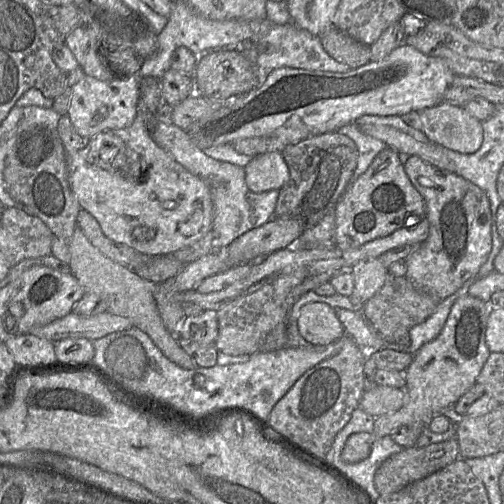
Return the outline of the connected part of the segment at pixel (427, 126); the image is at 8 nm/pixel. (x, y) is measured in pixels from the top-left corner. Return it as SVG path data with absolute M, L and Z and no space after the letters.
M442 101L418 112L422 131L432 143L463 154L473 154L482 146L482 121L464 107Z

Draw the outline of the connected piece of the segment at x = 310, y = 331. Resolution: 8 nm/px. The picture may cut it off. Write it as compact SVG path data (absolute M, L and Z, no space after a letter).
M323 302L304 305L297 320L301 336L315 346L327 346L345 335L335 309Z

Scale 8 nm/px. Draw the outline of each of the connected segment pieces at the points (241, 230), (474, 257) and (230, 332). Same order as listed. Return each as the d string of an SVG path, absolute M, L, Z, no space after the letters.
M159 122L153 140L170 154L186 170L204 180L211 191L214 204L214 220L209 232L215 235L213 247L227 247L245 233L262 226L275 217L275 208L280 189L262 193L251 192L245 181L244 167L219 161L206 155L190 139L187 132L175 124Z
M417 155L410 156L405 171L426 202L429 233L420 247L406 259L406 277L421 291L438 301L457 292L479 272L492 248L490 201L480 187L469 180L437 168Z
M297 268L289 274L279 275L257 291L237 298L217 310L219 334L216 347L228 355L252 355L261 351L261 344L268 334L288 318L288 295L292 289L308 277L305 268Z

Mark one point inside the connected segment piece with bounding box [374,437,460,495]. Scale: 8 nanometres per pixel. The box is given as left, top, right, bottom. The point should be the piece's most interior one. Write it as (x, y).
(414, 463)

